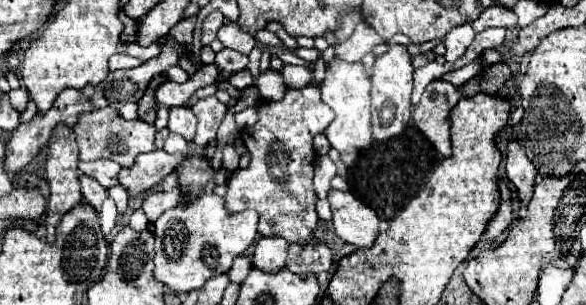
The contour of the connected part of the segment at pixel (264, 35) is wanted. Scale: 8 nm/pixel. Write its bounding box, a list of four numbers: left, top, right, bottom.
[256,29,286,49]

